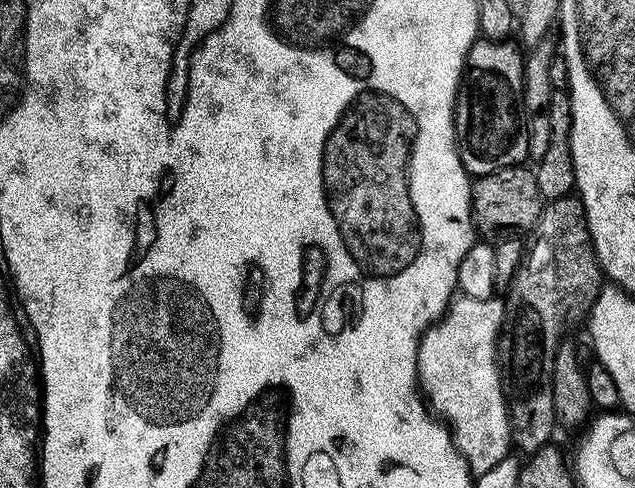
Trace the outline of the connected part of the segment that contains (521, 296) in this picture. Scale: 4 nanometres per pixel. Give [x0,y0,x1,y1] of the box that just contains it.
[508,195,604,454]

